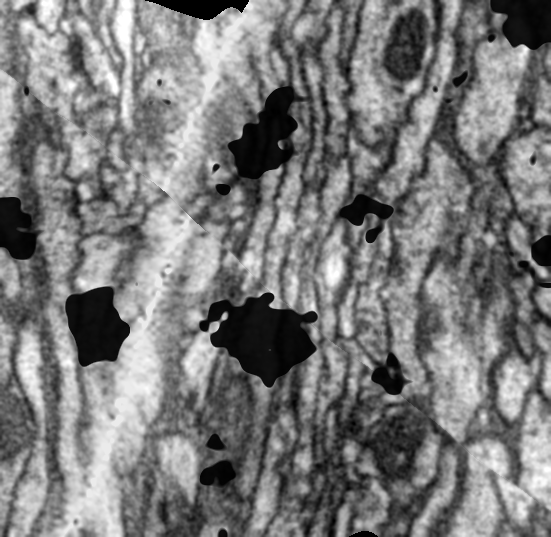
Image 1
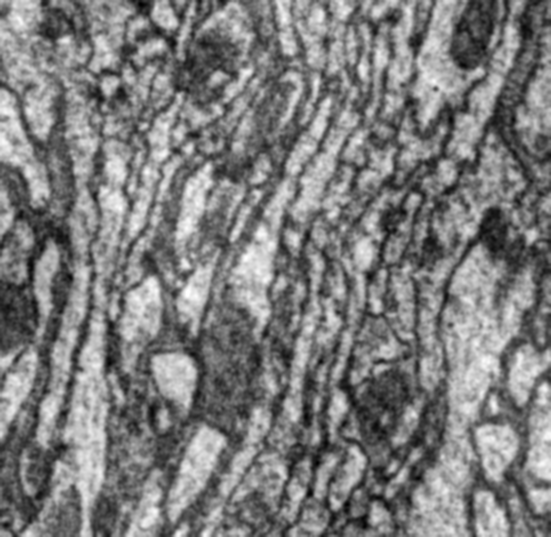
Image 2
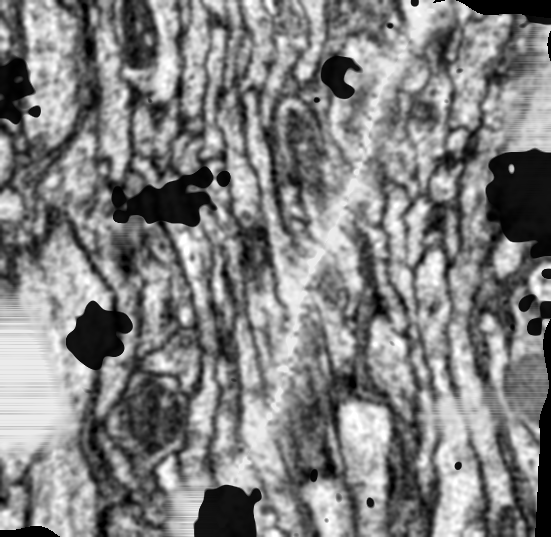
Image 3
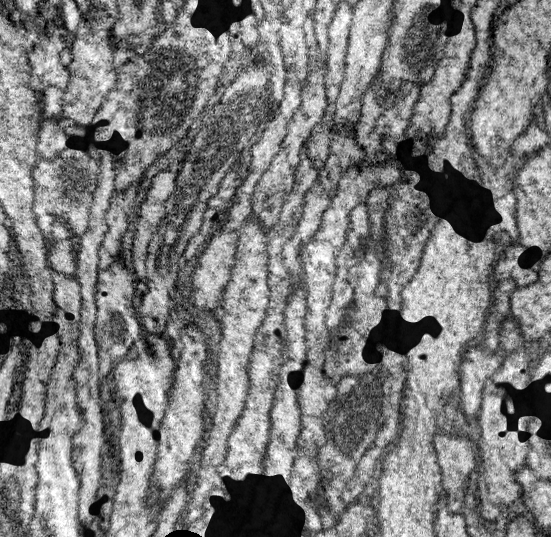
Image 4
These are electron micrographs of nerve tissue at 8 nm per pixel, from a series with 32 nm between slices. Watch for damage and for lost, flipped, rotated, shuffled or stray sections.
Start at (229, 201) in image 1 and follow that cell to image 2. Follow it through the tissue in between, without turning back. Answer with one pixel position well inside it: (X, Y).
(265, 168)

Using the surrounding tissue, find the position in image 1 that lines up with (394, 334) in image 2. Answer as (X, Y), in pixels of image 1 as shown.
(369, 356)

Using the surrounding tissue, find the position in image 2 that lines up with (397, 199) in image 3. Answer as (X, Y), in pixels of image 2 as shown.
(160, 128)

